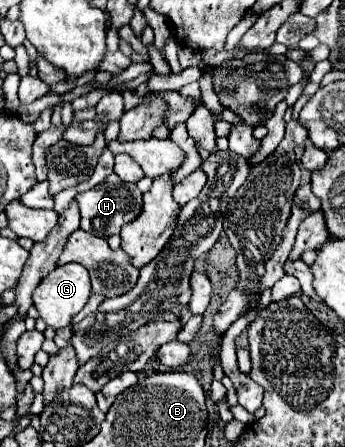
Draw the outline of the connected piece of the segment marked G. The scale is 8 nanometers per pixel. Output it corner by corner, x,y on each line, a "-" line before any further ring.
78,263
58,265
54,271
50,271
46,275
46,279
42,279
42,283
32,293
32,301
34,301
34,307
38,309
40,317
44,319
46,325
50,325
54,329
70,325
72,315
76,315
86,305
88,297
90,297
90,277
88,277
88,271
84,267
80,267

